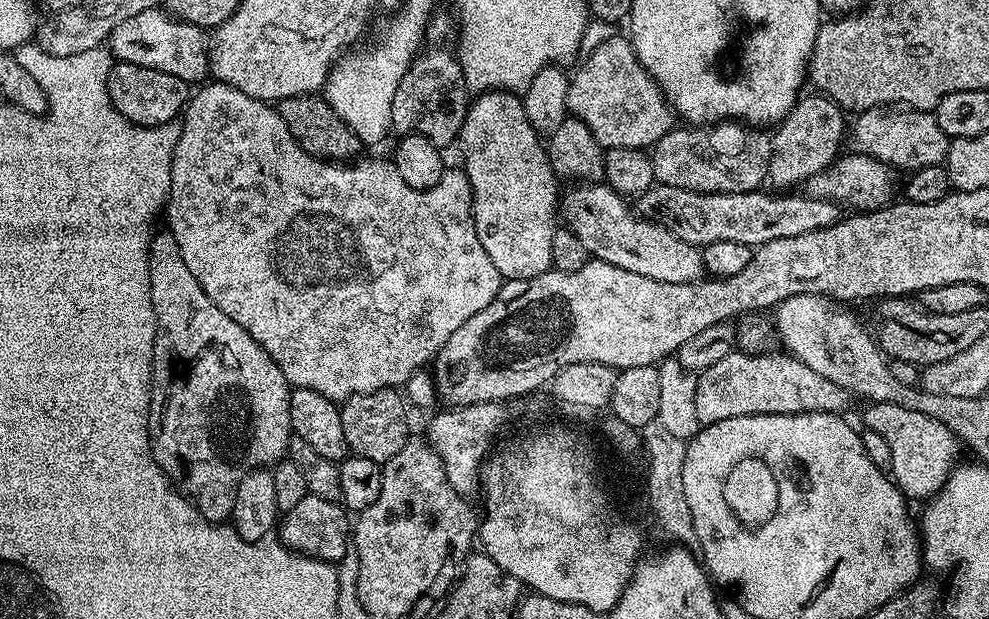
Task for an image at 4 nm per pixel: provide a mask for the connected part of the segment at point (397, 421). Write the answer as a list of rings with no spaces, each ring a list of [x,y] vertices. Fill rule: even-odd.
[[[383,388],[373,392],[359,392],[340,404],[342,434],[346,434],[349,453],[353,456],[370,458],[384,465],[410,439],[408,432],[408,408],[405,397],[395,388]]]

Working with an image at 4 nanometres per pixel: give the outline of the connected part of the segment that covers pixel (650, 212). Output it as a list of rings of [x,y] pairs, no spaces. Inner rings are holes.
[[[653,183],[638,197],[638,208],[649,218],[655,217],[655,212],[661,212],[664,215],[663,223],[671,232],[678,234],[682,242],[697,246],[710,242],[742,242],[749,246],[759,246],[774,242],[774,238],[810,234],[810,230],[822,230],[841,219],[841,209],[830,200],[815,200],[803,194],[773,194],[764,191],[706,194]]]

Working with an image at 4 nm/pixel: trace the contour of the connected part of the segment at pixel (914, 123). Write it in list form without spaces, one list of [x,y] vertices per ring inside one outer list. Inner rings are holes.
[[[885,106],[859,113],[850,124],[851,146],[857,153],[872,156],[896,170],[915,170],[944,164],[948,159],[950,137],[938,126],[932,112],[917,112],[915,108]]]

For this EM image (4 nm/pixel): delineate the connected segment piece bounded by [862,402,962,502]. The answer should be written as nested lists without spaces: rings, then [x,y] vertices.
[[[890,402],[881,404],[869,403],[864,412],[864,428],[880,434],[890,446],[891,479],[905,497],[912,496],[919,502],[927,501],[940,491],[940,487],[948,481],[948,475],[957,467],[956,455],[962,449],[948,425],[922,414],[918,410],[908,410],[906,406],[898,406]]]

